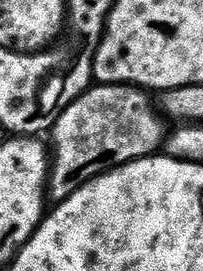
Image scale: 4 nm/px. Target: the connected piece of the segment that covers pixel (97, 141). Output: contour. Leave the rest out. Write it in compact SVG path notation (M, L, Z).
M99 84L82 92L59 115L50 133L49 139L55 143L55 152L53 148L46 195L50 199L52 196L55 202L67 200L74 192L81 190L81 186L103 176L112 168L156 155L165 139L165 131L158 119L160 117L153 109L152 97L134 86Z

